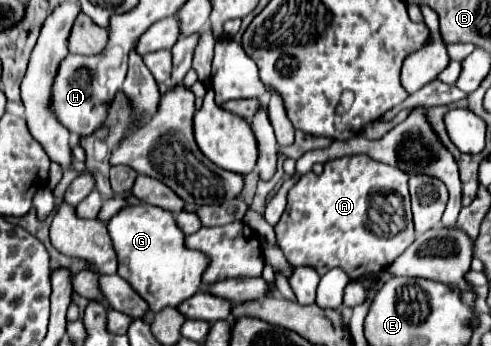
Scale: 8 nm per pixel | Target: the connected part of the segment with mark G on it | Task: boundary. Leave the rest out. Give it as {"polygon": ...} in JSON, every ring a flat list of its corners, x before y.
{"polygon":[[150,204,124,206,106,224,118,257,117,273,148,302,152,312,166,306,178,306,200,288,200,276,206,270,206,256,184,248,184,234,174,222,174,214]]}

